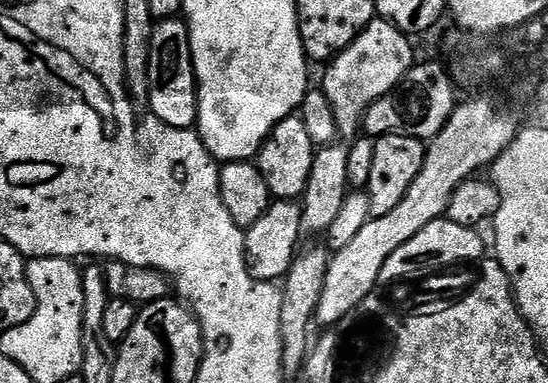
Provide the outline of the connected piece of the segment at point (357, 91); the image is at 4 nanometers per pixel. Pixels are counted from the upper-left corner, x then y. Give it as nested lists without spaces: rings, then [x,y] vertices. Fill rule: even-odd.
[[[378,16],[335,58],[331,59],[323,74],[321,89],[333,104],[333,116],[337,116],[339,138],[351,140],[360,133],[366,110],[374,101],[396,89],[406,79],[417,62],[412,39],[385,19]]]

